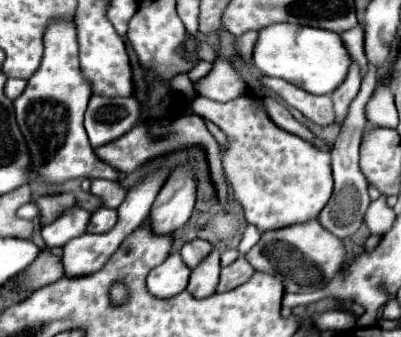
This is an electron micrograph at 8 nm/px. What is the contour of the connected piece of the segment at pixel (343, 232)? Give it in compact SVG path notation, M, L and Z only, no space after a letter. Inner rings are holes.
M369 66L369 72L367 72L367 76L365 76L363 82L361 82L361 90L359 90L357 98L353 100L353 104L351 104L351 108L349 108L349 116L345 118L345 124L341 126L337 144L331 148L335 190L333 190L333 196L331 196L329 204L321 210L319 222L323 224L323 228L327 228L333 236L337 236L337 238L341 238L341 240L353 236L353 234L359 230L359 226L363 224L365 210L367 210L367 206L369 206L369 202L371 202L371 200L369 200L369 194L367 194L367 180L365 180L365 176L363 176L361 170L359 170L359 146L361 146L363 132L365 132L365 128L367 128L365 104L367 104L367 100L371 98L375 86L377 86L377 68Z

